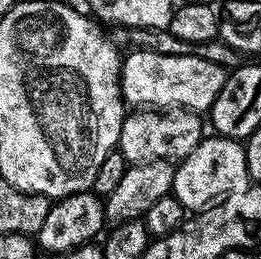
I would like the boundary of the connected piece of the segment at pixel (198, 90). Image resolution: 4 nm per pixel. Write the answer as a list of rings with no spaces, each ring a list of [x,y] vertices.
[[[134,48],[133,53],[121,62],[121,96],[126,106],[134,110],[156,109],[161,111],[192,111],[204,114],[215,103],[227,76],[217,61],[197,57],[196,52],[187,55],[163,55],[154,49]]]

